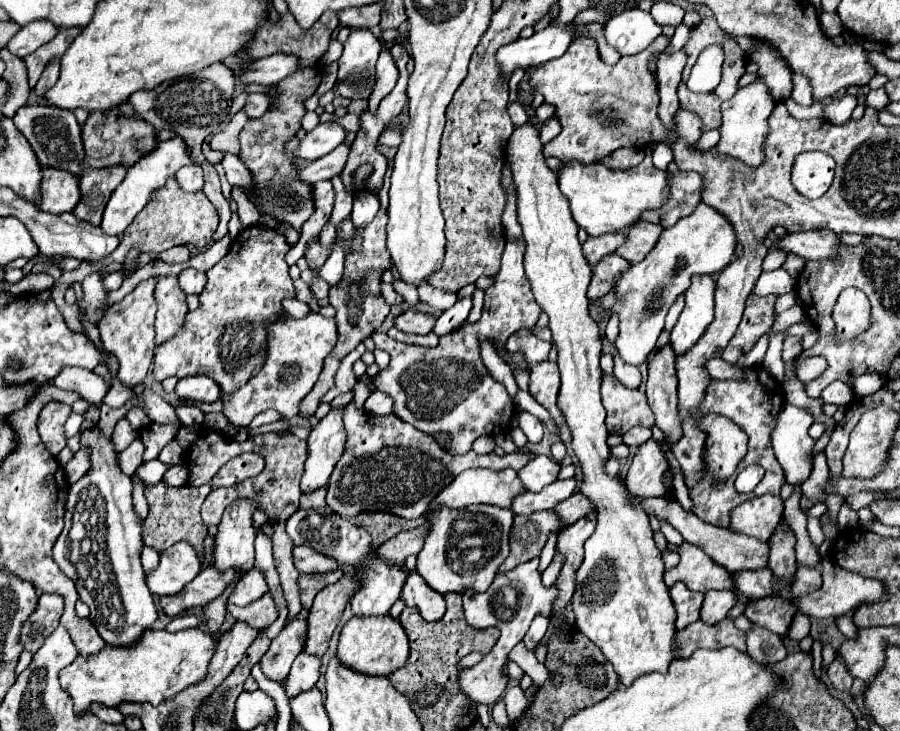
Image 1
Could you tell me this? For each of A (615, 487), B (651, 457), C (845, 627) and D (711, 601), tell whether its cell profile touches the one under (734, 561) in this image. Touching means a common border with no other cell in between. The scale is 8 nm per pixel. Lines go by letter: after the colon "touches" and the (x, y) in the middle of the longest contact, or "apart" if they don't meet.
A: touches (640, 506)
B: touches (649, 497)
C: apart
D: apart

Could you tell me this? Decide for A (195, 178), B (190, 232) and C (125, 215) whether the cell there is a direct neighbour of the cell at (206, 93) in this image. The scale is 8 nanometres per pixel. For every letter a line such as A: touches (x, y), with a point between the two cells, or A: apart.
A: touches (203, 174)
B: touches (216, 211)
C: touches (182, 139)

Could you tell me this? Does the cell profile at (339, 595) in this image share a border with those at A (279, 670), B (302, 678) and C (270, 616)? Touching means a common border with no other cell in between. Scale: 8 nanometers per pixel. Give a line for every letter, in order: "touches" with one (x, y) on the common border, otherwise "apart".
A: touches (306, 635)
B: touches (310, 654)
C: apart

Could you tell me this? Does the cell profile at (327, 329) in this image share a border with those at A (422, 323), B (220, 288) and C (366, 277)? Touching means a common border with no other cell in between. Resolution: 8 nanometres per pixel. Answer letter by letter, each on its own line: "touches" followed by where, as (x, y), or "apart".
A: apart
B: touches (265, 354)
C: touches (323, 366)

